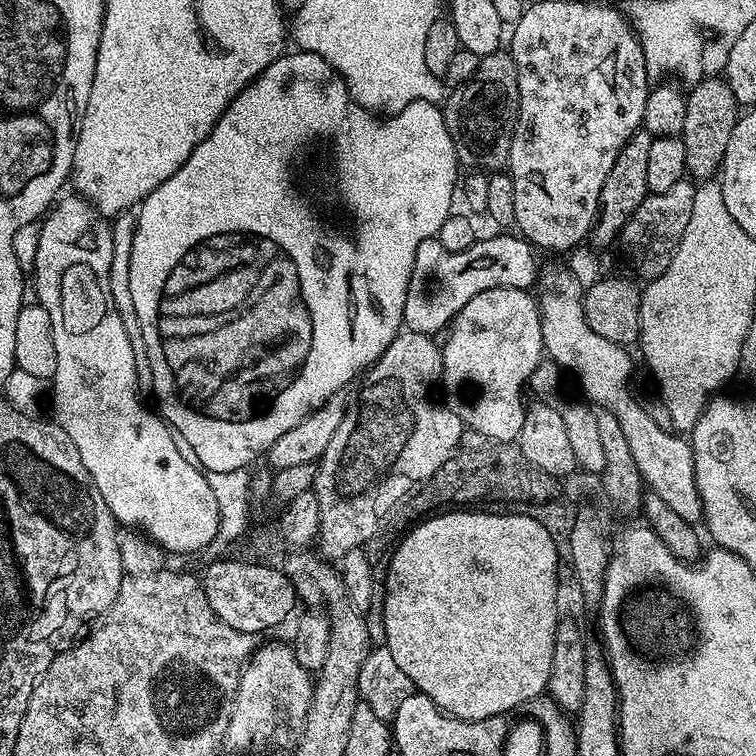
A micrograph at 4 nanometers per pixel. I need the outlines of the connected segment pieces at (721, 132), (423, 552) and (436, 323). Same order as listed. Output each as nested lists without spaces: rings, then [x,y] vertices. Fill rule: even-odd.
[[[705,75],[686,92],[686,118],[682,139],[686,146],[686,173],[696,182],[713,179],[719,173],[726,158],[730,134],[738,119],[738,105],[728,81],[716,76]]]
[[[444,510],[439,514],[429,515],[427,518],[421,519],[415,526],[404,536],[404,541],[396,548],[396,553],[391,553],[388,561],[387,572],[382,581],[382,593],[384,595],[384,620],[386,628],[385,645],[390,650],[390,654],[394,654],[394,662],[398,662],[398,670],[406,673],[406,678],[410,678],[413,689],[421,696],[428,696],[450,716],[457,716],[459,720],[485,720],[491,716],[504,716],[517,708],[523,709],[526,702],[543,697],[548,687],[548,679],[550,678],[550,662],[554,658],[554,642],[556,641],[556,625],[562,619],[560,613],[560,596],[556,593],[556,567],[562,564],[561,558],[556,553],[556,539],[550,534],[550,530],[546,530],[546,526],[542,526],[542,522],[534,522],[531,514],[519,516],[516,510]]]
[[[511,235],[492,236],[489,240],[480,238],[474,246],[470,246],[470,250],[458,250],[457,252],[446,250],[446,246],[442,246],[438,238],[422,242],[418,246],[418,254],[414,254],[410,286],[406,290],[404,328],[410,332],[435,337],[436,332],[443,333],[451,325],[453,318],[460,313],[462,306],[466,306],[466,302],[470,302],[470,298],[474,298],[474,294],[482,294],[482,290],[494,290],[495,288],[531,289],[537,283],[538,273],[541,271],[540,264],[536,261],[537,249],[519,235]]]

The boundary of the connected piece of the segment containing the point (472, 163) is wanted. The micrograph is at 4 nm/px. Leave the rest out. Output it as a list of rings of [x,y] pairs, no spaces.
[[[497,50],[488,56],[480,57],[480,65],[474,71],[473,76],[447,97],[442,111],[446,122],[446,130],[450,130],[450,138],[454,142],[457,161],[463,167],[465,164],[468,170],[479,170],[487,174],[501,171],[508,163],[510,142],[516,129],[516,119],[520,113],[518,70],[511,51]]]

